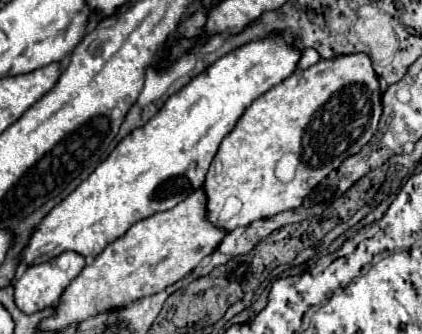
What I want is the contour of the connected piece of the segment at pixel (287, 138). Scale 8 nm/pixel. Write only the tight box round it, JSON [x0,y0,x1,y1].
[204,53,382,231]

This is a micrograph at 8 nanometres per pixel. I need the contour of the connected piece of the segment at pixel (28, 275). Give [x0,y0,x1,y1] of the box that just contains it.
[14,251,86,313]

